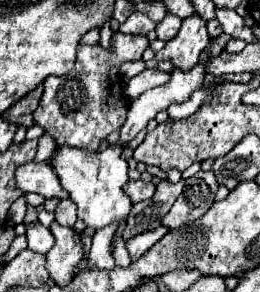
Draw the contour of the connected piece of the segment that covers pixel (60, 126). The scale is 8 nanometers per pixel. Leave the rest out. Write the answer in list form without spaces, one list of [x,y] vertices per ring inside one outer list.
[[[119,32],[113,34],[113,52],[101,46],[79,44],[73,72],[45,80],[45,90],[35,110],[35,124],[43,126],[45,132],[57,140],[57,146],[73,146],[87,152],[97,150],[101,140],[113,130],[119,130],[127,116],[129,98],[123,96],[119,66],[127,60],[141,60],[145,48],[147,36]]]

